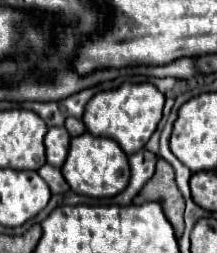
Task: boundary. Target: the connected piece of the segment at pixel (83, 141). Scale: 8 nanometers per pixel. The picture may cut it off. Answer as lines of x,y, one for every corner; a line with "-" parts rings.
90,133
72,137
70,153
66,163
62,165
62,173
74,193
88,195
88,197
114,197
130,181
128,155
120,149
120,145
114,139
94,137

